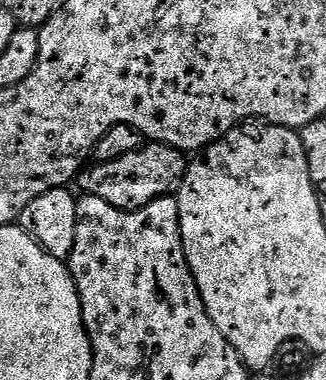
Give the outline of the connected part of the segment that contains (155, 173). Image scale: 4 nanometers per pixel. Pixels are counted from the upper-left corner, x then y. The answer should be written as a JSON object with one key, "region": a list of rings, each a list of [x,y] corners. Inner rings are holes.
{"region":[[[150,142],[137,152],[124,154],[124,158],[116,158],[116,162],[94,164],[77,177],[76,184],[83,188],[81,191],[85,195],[104,198],[108,206],[135,212],[148,206],[148,202],[159,200],[161,196],[174,196],[186,176],[187,167],[187,157],[178,149]]]}

